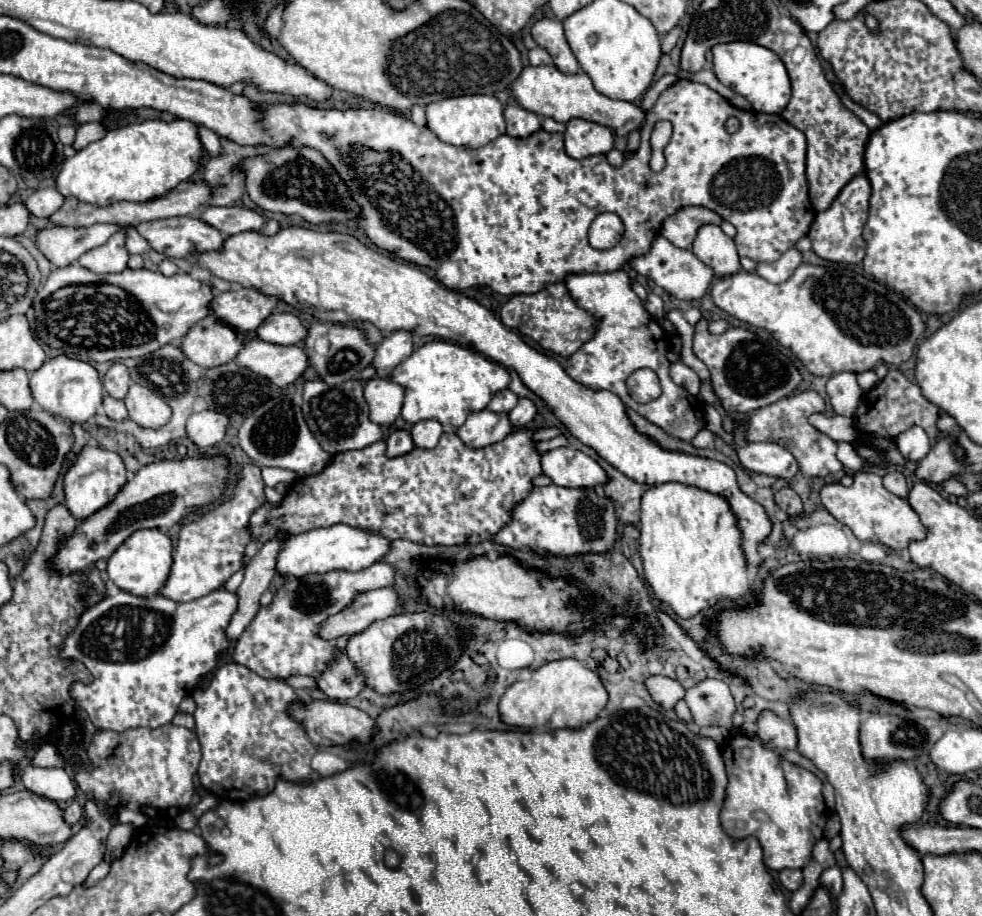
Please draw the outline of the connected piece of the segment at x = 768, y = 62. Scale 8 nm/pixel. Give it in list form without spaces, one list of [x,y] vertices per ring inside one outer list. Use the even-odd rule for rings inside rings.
[[[728,42],[714,46],[712,56],[716,78],[736,94],[744,96],[756,112],[780,114],[786,108],[790,100],[790,80],[782,60],[772,50],[754,42]]]

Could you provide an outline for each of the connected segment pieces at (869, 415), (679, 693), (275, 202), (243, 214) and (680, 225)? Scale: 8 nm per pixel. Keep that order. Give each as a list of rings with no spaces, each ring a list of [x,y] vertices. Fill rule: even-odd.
[[[890,368],[886,378],[880,380],[872,390],[868,390],[862,398],[862,402],[858,404],[856,416],[854,416],[854,424],[858,426],[858,430],[862,430],[862,442],[858,442],[856,452],[864,458],[866,466],[882,466],[888,464],[888,458],[884,456],[884,452],[880,452],[878,448],[872,446],[872,440],[876,438],[888,438],[894,440],[898,434],[902,434],[904,430],[908,430],[910,426],[922,426],[926,428],[928,436],[932,442],[938,440],[938,428],[936,428],[936,420],[938,420],[938,406],[934,406],[930,400],[924,398],[920,386],[916,382],[910,382],[900,370]]]
[[[652,676],[646,680],[646,688],[656,704],[666,710],[674,710],[676,702],[684,698],[684,688],[680,682],[664,676]]]
[[[280,148],[264,156],[244,160],[240,168],[246,172],[246,190],[252,202],[268,212],[298,214],[312,224],[320,222],[346,222],[356,220],[360,214],[358,204],[350,198],[344,182],[334,168],[312,148]]]
[[[206,206],[200,214],[202,222],[214,226],[226,236],[248,232],[248,230],[260,230],[264,220],[256,210],[240,208],[240,206]]]
[[[688,206],[688,208],[678,210],[670,218],[666,218],[660,234],[664,238],[668,238],[674,246],[678,246],[682,250],[690,250],[692,242],[694,242],[694,234],[698,234],[698,230],[704,224],[720,224],[720,222],[722,222],[722,218],[712,210]]]

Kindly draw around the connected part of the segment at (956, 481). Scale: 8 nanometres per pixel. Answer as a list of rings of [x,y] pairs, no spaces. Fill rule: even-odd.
[[[948,478],[946,482],[942,482],[942,490],[946,494],[954,494],[954,496],[966,496],[966,486],[962,484],[960,478]]]

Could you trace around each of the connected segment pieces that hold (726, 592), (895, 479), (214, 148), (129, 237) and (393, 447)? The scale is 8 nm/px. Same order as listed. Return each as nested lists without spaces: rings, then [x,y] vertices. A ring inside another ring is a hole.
[[[664,482],[646,490],[642,496],[640,556],[656,598],[682,618],[690,618],[722,598],[738,600],[750,588],[742,532],[730,502],[720,494],[688,484]]]
[[[888,470],[888,472],[884,474],[884,486],[886,486],[892,494],[896,494],[896,496],[906,498],[906,494],[908,494],[906,478],[904,478],[900,472],[896,472],[896,470]]]
[[[198,126],[200,128],[200,140],[204,144],[204,150],[210,156],[220,156],[222,154],[222,144],[220,144],[220,136],[214,134],[212,130],[208,130],[206,126]]]
[[[134,228],[126,230],[126,250],[130,254],[144,254],[148,248],[150,248],[150,244]]]
[[[394,430],[394,432],[386,438],[386,446],[388,446],[386,456],[394,458],[394,456],[408,454],[408,452],[414,448],[414,442],[412,442],[408,430]]]

